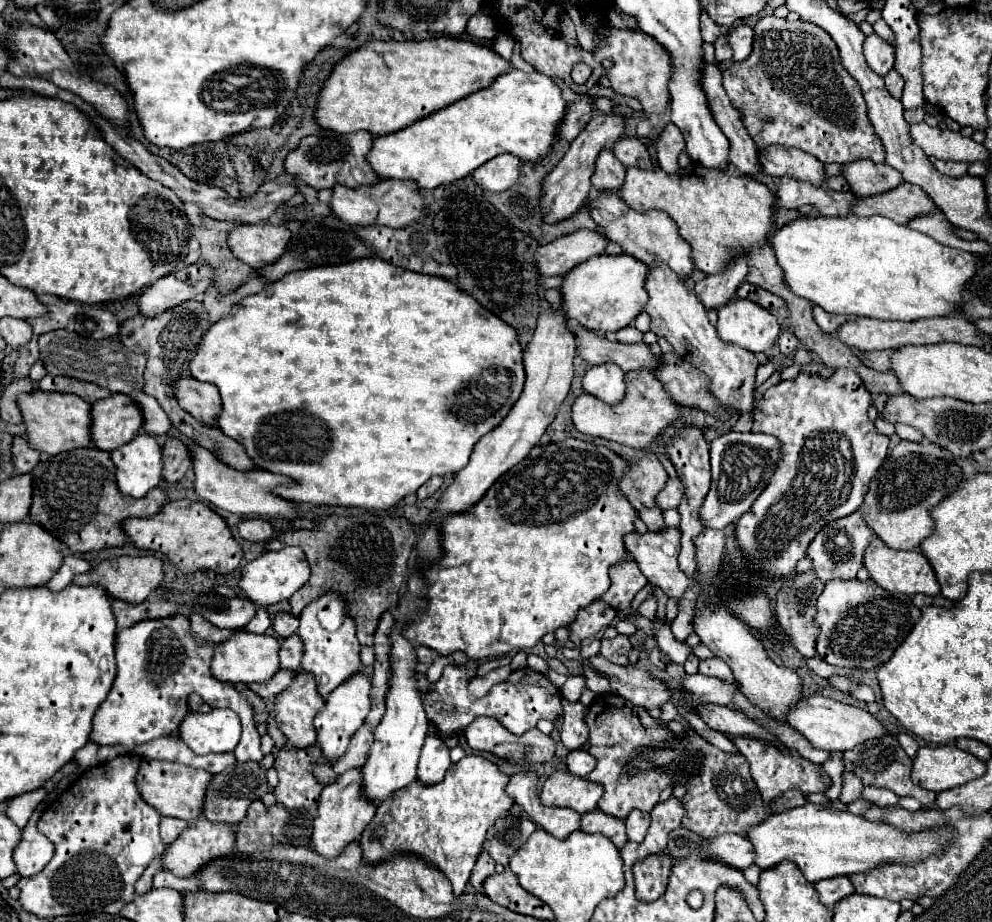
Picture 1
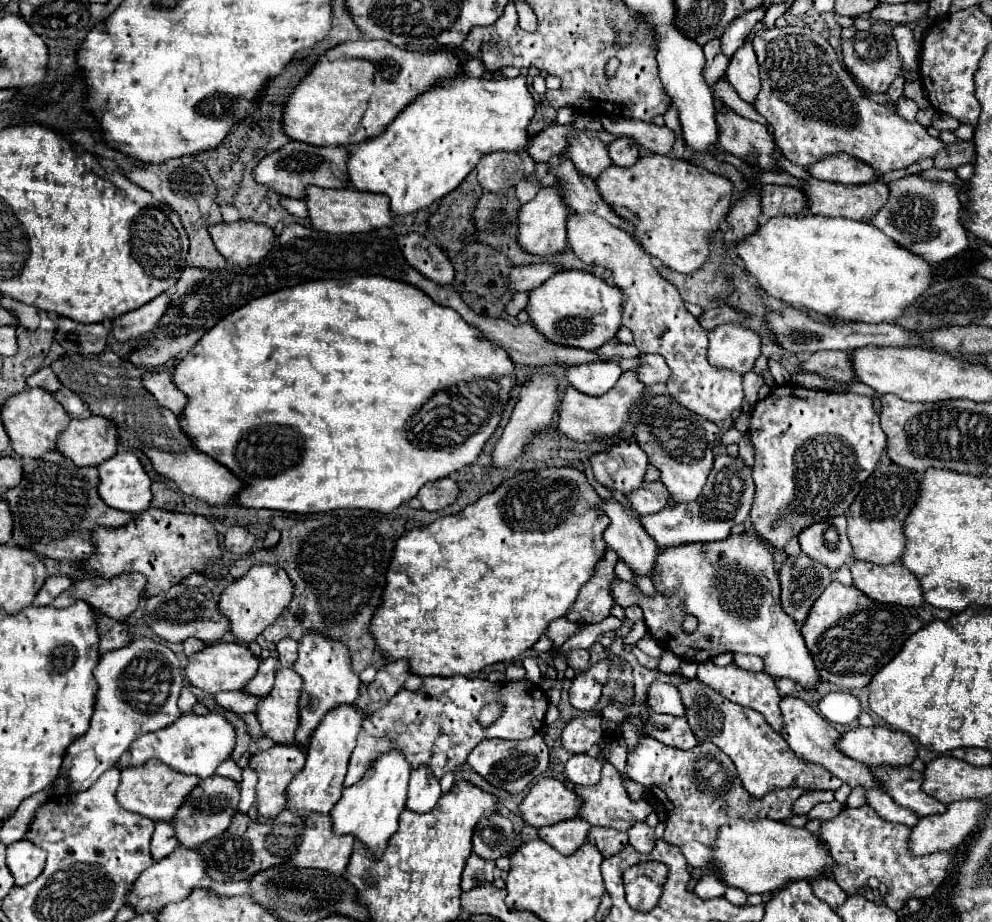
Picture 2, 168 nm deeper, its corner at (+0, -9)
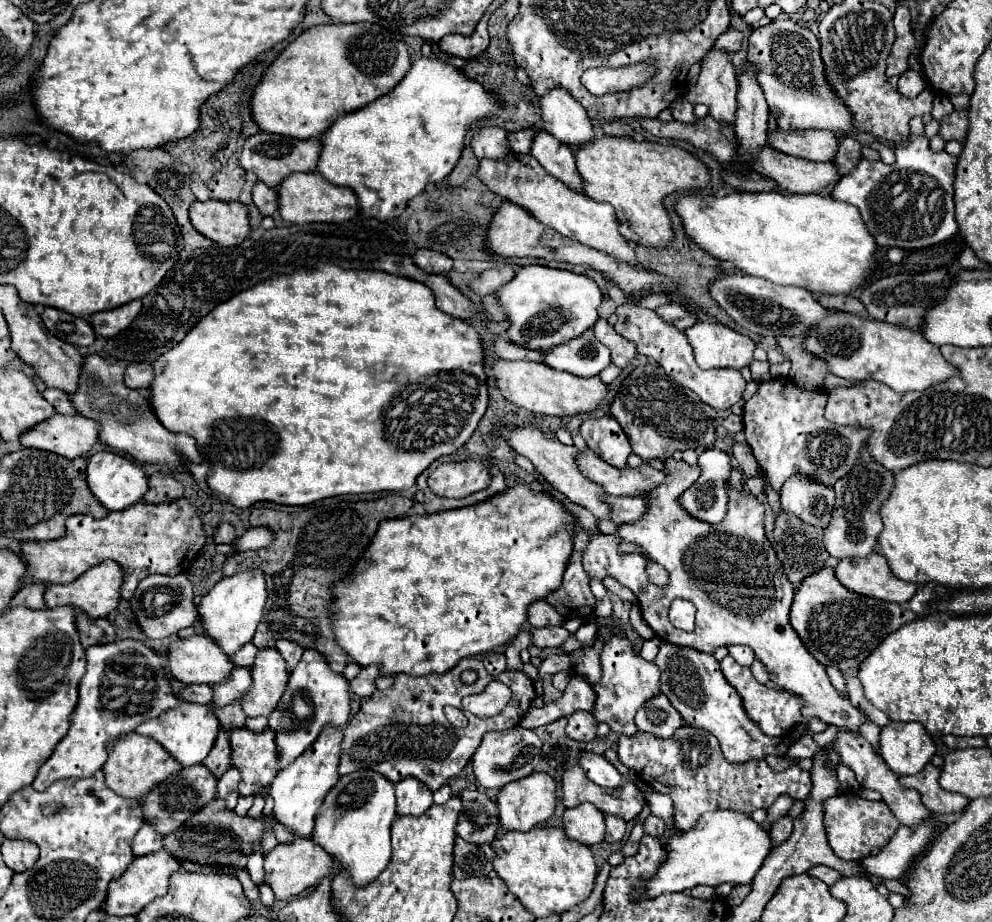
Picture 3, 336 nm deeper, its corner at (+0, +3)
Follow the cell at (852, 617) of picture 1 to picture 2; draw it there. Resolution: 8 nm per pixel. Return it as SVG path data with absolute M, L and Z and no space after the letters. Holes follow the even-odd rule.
M833 580L825 588L825 592L819 596L819 600L813 604L809 618L801 628L801 634L815 660L817 670L821 672L819 676L823 680L827 680L835 686L847 688L847 690L859 690L859 688L865 688L871 682L871 678L899 654L903 644L909 640L909 636L915 634L921 626L923 626L923 622L917 616L913 616L913 612L909 608L897 606L897 604L875 602L869 596L865 596L861 590L857 590L855 586L843 586L841 582Z

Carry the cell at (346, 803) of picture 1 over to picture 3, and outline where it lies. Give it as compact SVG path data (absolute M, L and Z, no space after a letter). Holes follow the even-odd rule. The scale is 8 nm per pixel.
M295 836L291 844L277 844L273 850L269 850L265 854L263 868L265 868L263 882L271 886L275 900L289 900L291 896L299 896L307 888L315 888L325 876L329 876L329 868L333 868L333 860L329 860L329 856L325 856L325 852L321 852L311 838L301 840L299 836Z

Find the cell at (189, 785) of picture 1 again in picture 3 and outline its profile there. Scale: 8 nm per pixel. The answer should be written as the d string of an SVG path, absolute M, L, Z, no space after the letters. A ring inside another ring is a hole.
M129 732L127 736L121 736L113 742L109 742L107 746L109 746L107 760L101 768L105 772L105 784L113 792L117 792L119 796L125 796L125 798L139 800L141 796L145 796L145 792L149 792L149 788L153 788L153 784L159 784L161 780L165 780L173 772L181 770L177 760L173 760L165 752L165 748L161 748L153 738L141 736L137 732Z

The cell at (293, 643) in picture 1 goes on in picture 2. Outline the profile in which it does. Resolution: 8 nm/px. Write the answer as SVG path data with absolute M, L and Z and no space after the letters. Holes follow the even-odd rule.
M265 658L263 664L261 664L261 670L249 682L249 688L245 688L245 692L257 692L259 696L269 694L271 688L273 688L273 684L275 684L275 670L279 666L281 666L281 662L277 658Z

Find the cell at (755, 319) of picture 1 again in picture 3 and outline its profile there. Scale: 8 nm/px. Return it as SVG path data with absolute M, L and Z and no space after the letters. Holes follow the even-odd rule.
M699 320L685 330L697 366L711 368L735 368L741 370L753 362L755 342L715 320Z

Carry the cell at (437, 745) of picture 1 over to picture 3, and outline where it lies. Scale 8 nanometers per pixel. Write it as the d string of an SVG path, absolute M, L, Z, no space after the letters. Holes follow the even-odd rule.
M401 780L395 784L397 798L397 816L421 816L433 804L433 794L425 784L417 784L417 780Z

